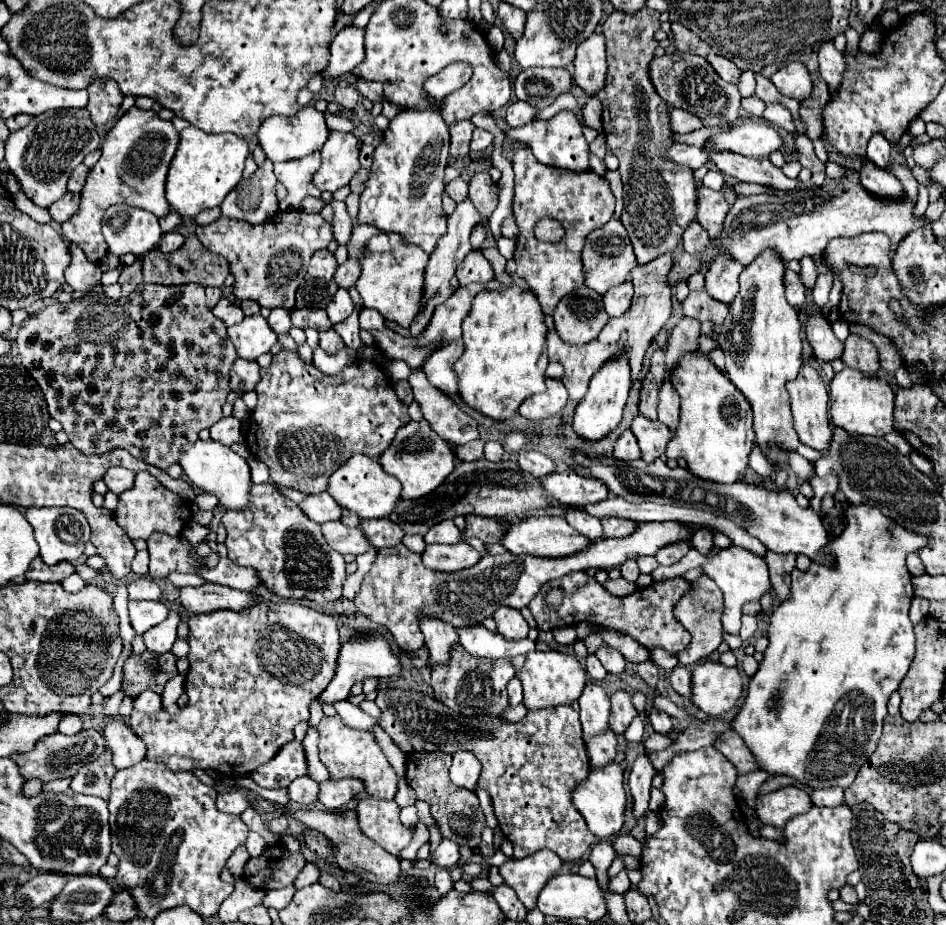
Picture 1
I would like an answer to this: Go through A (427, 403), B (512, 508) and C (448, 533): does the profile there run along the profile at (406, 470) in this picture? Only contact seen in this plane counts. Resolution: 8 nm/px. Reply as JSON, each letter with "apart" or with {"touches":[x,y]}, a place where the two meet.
{"A":{"touches":[435,431]},"B":{"touches":[433,490]},"C":"apart"}

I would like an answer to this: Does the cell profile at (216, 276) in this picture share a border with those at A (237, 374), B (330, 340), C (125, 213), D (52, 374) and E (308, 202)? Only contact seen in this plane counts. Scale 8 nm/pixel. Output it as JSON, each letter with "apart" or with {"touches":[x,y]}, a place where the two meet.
{"A":"apart","B":"apart","C":{"touches":[148,251]},"D":{"touches":[174,284]},"E":"apart"}

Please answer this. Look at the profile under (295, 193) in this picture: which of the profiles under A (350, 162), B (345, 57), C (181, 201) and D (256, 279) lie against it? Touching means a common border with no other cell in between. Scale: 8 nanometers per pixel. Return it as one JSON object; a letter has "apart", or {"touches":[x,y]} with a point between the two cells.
{"A":{"touches":[314,174]},"B":"apart","C":"apart","D":{"touches":[290,209]}}

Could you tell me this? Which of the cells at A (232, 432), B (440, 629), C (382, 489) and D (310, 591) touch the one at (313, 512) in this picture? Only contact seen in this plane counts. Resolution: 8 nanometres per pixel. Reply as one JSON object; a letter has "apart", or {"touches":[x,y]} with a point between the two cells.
{"A":"apart","B":"apart","C":{"touches":[335,500]},"D":{"touches":[307,516]}}

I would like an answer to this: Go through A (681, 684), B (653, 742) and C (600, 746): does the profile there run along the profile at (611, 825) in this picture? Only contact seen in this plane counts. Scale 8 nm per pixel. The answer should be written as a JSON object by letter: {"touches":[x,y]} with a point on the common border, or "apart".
{"A":"apart","B":"apart","C":{"touches":[603,766]}}

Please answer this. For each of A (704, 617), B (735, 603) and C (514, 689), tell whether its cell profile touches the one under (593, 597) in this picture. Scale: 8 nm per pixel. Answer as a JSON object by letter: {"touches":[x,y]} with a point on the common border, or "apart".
{"A":{"touches":[681,623]},"B":{"touches":[666,579]},"C":"apart"}

